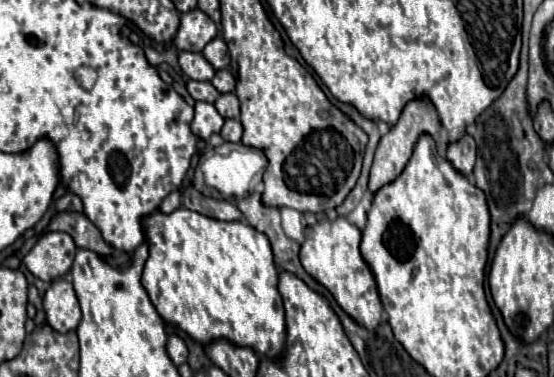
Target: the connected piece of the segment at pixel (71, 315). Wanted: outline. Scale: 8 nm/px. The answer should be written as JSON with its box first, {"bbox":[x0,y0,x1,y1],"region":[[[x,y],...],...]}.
{"bbox":[43,278,81,334],"region":[[[59,278],[51,282],[51,286],[43,296],[43,308],[49,326],[61,334],[75,330],[81,322],[79,300],[75,296],[71,280],[67,278]]]}

